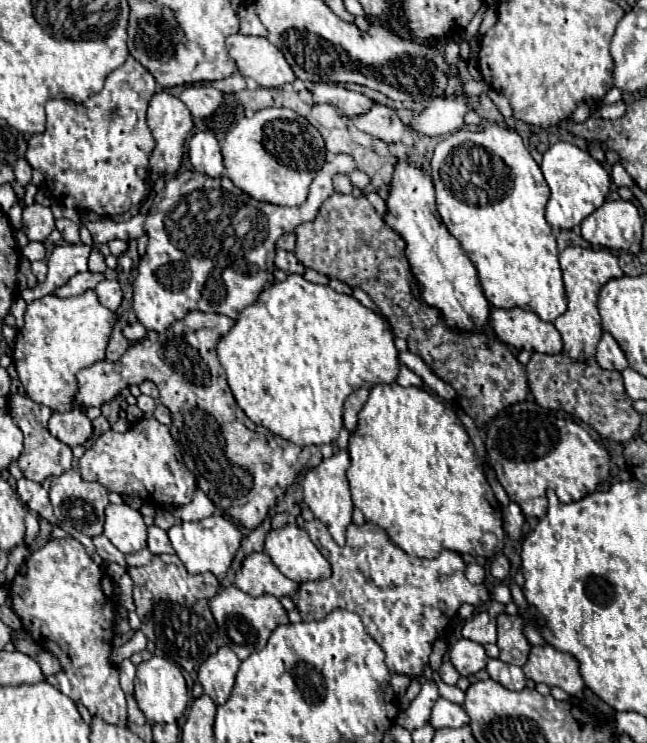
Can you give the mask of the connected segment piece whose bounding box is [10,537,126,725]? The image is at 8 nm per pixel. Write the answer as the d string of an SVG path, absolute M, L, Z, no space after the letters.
M52 539L42 549L34 551L14 577L10 585L10 601L14 613L22 621L22 629L30 631L32 639L46 651L54 653L64 671L48 677L48 683L68 695L72 701L80 701L92 715L102 717L114 725L126 725L126 699L118 683L116 665L108 663L114 635L114 605L112 605L112 579L106 575L104 587L102 569L86 555L86 549L76 539Z

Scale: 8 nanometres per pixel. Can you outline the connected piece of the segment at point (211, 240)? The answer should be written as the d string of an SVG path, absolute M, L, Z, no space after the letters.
M346 153L336 155L330 163L326 163L326 165L316 173L316 177L314 177L314 181L312 181L312 185L310 185L310 193L308 193L306 201L304 201L302 205L298 205L298 207L278 207L278 205L272 205L272 203L260 203L260 201L256 201L256 199L250 201L250 197L248 197L244 191L240 191L228 177L210 179L210 177L198 173L198 171L186 171L186 173L180 173L180 175L176 175L174 179L166 181L166 189L164 189L162 197L158 197L158 199L154 201L154 205L152 205L148 217L146 217L146 223L144 223L144 229L148 231L150 241L148 241L148 247L146 247L146 255L140 259L140 265L138 265L138 277L136 277L136 283L134 283L134 301L132 301L132 307L134 307L134 313L136 313L138 321L140 321L146 329L164 331L164 329L168 329L176 319L182 319L182 317L184 317L188 311L192 311L192 309L198 309L198 311L204 311L204 313L220 313L220 315L226 315L226 317L230 317L230 319L238 319L238 313L240 313L244 307L252 305L252 303L258 299L260 291L268 285L268 269L274 265L274 245L276 245L278 237L284 235L284 233L294 231L294 229L296 229L300 223L304 223L304 221L312 221L312 219L316 217L320 205L334 193L334 189L332 189L332 175L336 175L336 173L350 173L352 169L356 169L356 163L354 163L354 159L352 159L350 155L346 155Z

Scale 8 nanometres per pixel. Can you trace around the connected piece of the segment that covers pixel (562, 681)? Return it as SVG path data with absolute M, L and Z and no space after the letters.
M550 645L530 647L530 657L522 669L530 681L560 687L570 695L578 695L584 689L576 659Z

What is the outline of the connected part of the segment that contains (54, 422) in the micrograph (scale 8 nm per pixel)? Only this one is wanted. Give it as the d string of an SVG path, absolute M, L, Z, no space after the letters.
M78 409L66 413L52 413L48 421L48 431L68 447L76 447L92 435L92 423L86 413Z

